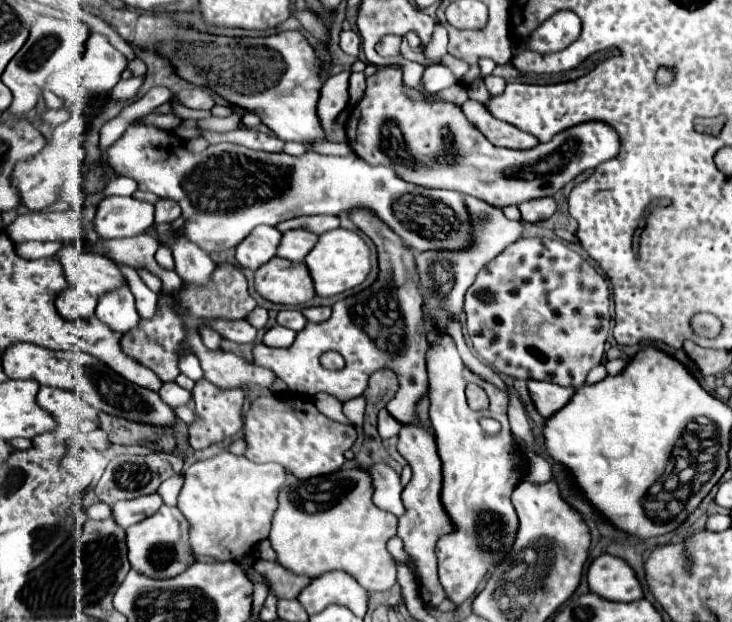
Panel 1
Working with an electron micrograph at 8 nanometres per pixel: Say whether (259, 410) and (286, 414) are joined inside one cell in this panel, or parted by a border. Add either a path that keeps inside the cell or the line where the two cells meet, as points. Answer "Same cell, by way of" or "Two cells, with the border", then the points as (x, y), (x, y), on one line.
Same cell, by way of (272, 415)

